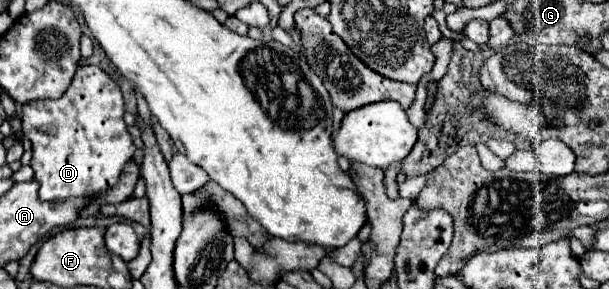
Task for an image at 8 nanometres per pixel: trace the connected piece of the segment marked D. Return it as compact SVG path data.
M89 62L77 66L61 98L23 104L23 134L33 144L31 168L35 172L35 182L39 182L39 200L93 200L113 188L137 150L123 116L125 102L121 88L107 72Z

